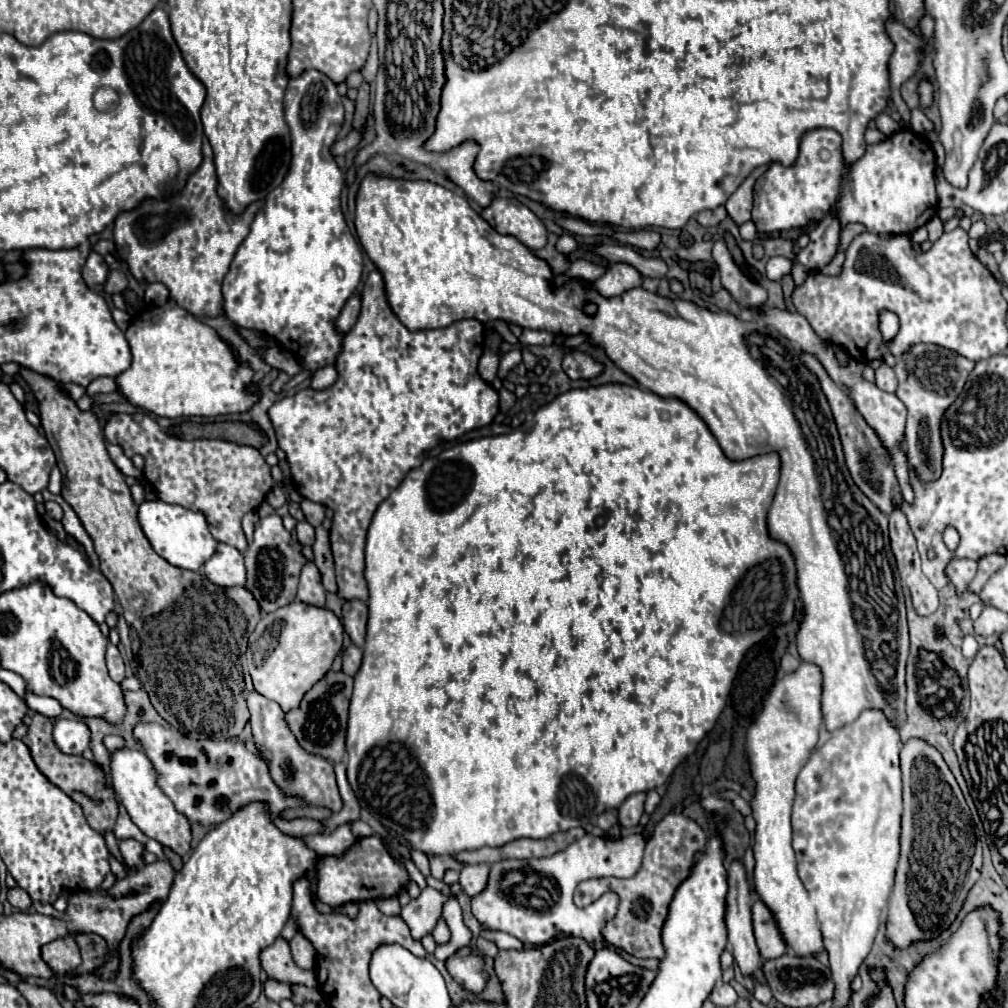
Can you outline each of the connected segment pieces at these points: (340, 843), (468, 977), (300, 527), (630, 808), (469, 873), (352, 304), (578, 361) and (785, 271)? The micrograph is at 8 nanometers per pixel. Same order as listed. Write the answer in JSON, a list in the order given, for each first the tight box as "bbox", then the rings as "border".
[{"bbox":[303,822,356,856],"border":[[[347,822],[347,825],[341,825],[329,835],[307,835],[303,836],[303,839],[319,856],[341,855],[356,840],[351,832],[350,822]]]},{"bbox":[445,947,489,993],"border":[[[461,947],[461,949],[457,949],[451,957],[447,957],[445,967],[447,967],[449,975],[453,977],[453,981],[459,983],[461,989],[471,991],[471,993],[481,993],[481,991],[485,989],[487,981],[489,981],[489,973],[485,973],[485,961],[483,961],[483,957],[479,957],[477,953],[473,953],[471,947]]]},{"bbox":[297,523,315,545],"border":[[[297,523],[297,539],[303,543],[303,545],[313,545],[315,541],[315,529],[309,525],[309,523]]]},{"bbox":[619,793,645,827],"border":[[[645,793],[631,795],[619,807],[619,825],[621,827],[635,827],[643,815],[643,803],[645,803]]]},{"bbox":[459,865,489,897],"border":[[[467,865],[465,869],[461,869],[459,883],[469,897],[475,897],[487,887],[487,879],[489,879],[487,865]]]},{"bbox":[337,293,361,333],"border":[[[355,293],[355,295],[347,301],[347,305],[343,307],[343,313],[339,315],[337,329],[339,329],[341,333],[347,333],[347,331],[355,325],[357,317],[359,317],[359,309],[361,309],[361,293]]]},{"bbox":[563,351,603,379],"border":[[[567,351],[563,357],[563,371],[569,379],[593,379],[603,373],[603,363],[595,361],[583,351]]]},{"bbox":[767,257,793,281],"border":[[[771,257],[767,261],[767,277],[771,281],[779,281],[783,275],[789,275],[791,269],[793,269],[793,259],[787,259],[787,257]]]}]

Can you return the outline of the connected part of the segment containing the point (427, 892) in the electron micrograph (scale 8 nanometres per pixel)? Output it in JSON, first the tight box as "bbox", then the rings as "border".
{"bbox":[401,889,447,941],"border":[[[423,889],[419,899],[413,899],[409,905],[401,909],[401,919],[409,925],[411,937],[415,941],[421,941],[425,935],[429,935],[435,927],[435,921],[441,917],[443,903],[447,901],[445,895],[441,895],[437,889]]]}

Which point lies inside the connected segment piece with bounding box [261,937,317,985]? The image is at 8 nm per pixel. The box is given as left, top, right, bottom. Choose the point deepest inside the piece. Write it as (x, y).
(277, 961)

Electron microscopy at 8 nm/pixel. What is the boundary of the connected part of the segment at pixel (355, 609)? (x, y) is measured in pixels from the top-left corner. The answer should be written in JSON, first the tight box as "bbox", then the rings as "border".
{"bbox":[343,599,367,647],"border":[[[359,599],[345,601],[343,605],[343,627],[349,633],[351,641],[363,647],[365,627],[367,627],[367,603]]]}

